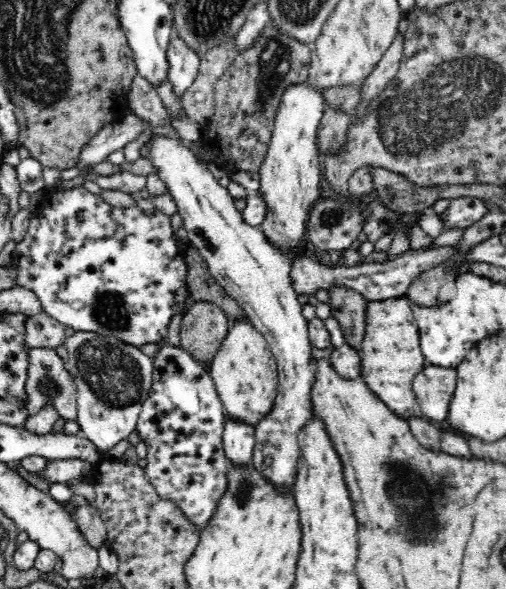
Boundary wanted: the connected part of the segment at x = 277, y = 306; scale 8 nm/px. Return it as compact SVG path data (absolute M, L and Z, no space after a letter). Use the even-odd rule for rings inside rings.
M152 135L151 154L146 158L152 161L157 169L153 173L157 173L157 176L169 188L184 221L185 234L188 236L189 243L195 246L206 259L211 275L225 290L225 293L239 302L247 321L265 336L270 350L275 356L278 365L278 392L271 411L254 426L255 445L251 463L271 483L276 483L282 489L292 492L295 471L297 471L297 455L301 451L297 433L309 419L312 405L309 391L315 381L315 370L313 370L313 362L311 362L313 361L312 343L308 336L308 320L301 313L302 304L297 300L298 293L292 286L292 264L287 256L269 241L260 227L249 225L243 219L242 214L235 208L234 197L228 192L228 189L223 189L213 179L213 175L207 170L207 165L195 160L191 150L185 144L165 136Z

